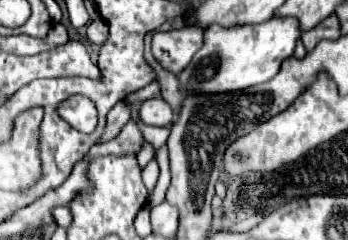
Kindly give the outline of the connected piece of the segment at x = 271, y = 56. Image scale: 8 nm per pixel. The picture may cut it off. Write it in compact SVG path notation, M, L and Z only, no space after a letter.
M274 16L262 24L244 26L220 26L212 24L204 32L204 46L192 58L192 64L180 72L180 88L186 92L234 92L248 86L256 86L274 78L280 64L292 56L296 42L300 40L300 22L292 16Z

